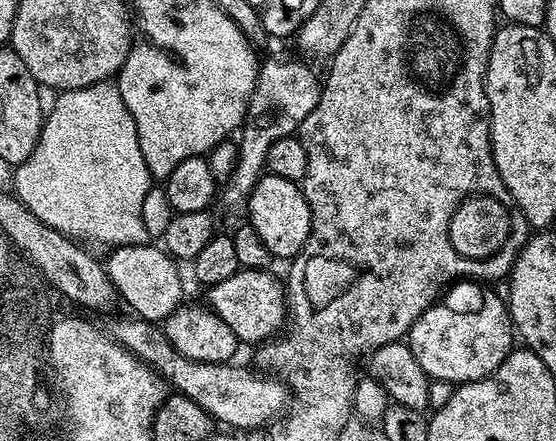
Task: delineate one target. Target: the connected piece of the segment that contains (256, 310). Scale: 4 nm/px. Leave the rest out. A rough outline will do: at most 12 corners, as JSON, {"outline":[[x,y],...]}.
{"outline":[[241,269],[210,288],[209,306],[240,344],[285,323],[285,287]]}

